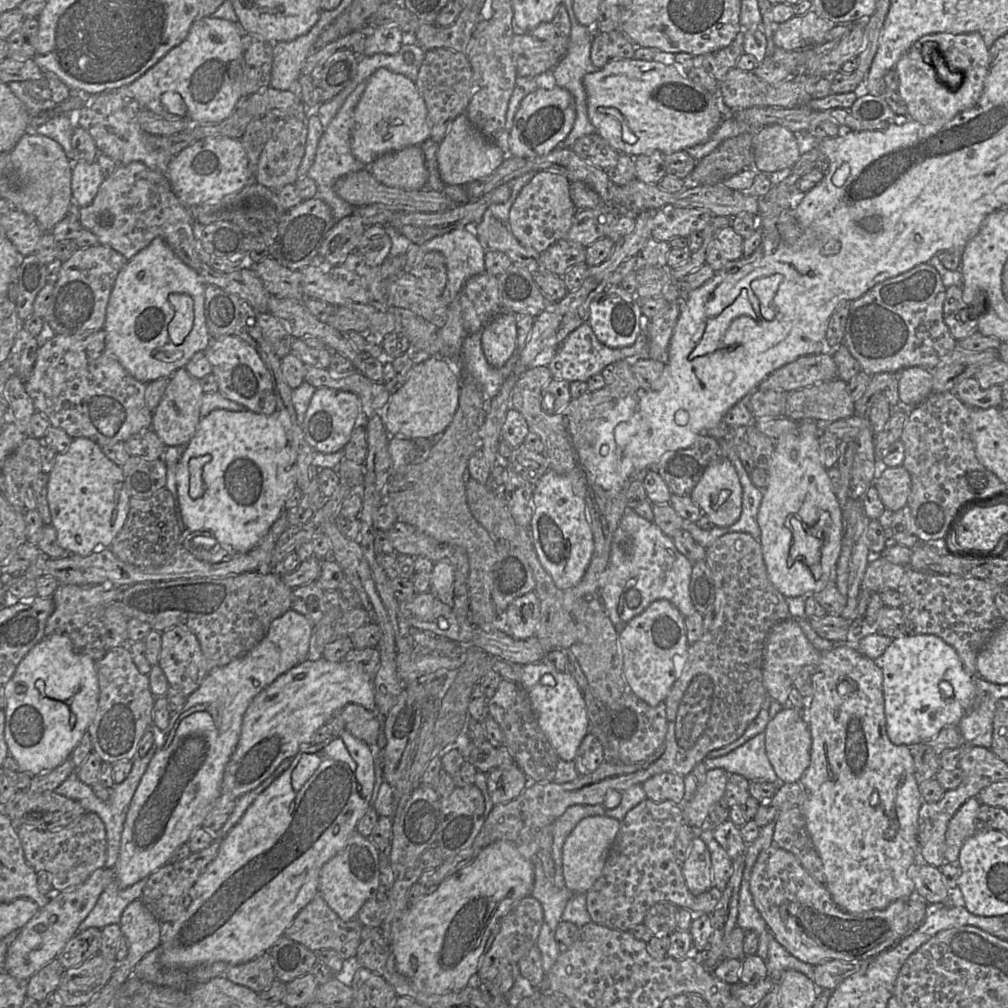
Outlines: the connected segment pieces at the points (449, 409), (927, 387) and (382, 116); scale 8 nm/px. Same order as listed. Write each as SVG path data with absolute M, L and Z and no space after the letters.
M431 356L416 362L405 383L391 392L383 410L383 423L390 436L399 439L427 439L444 433L454 419L459 404L461 374L448 360Z
M910 367L898 374L900 404L906 409L919 405L932 393L932 370Z
M379 68L367 85L353 113L351 152L366 166L379 156L417 146L430 138L425 101L414 82L402 74Z

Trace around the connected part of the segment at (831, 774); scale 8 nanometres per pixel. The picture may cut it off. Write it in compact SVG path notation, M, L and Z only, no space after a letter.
M786 619L774 625L769 631L764 645L762 674L763 684L767 694L780 704L785 705L788 701L789 692L793 687L794 679L806 665L815 665L818 668L817 683L813 696L808 699L807 705L800 710L803 718L809 724L812 736L810 765L799 780L805 792L805 800L801 806L801 810L805 818L806 829L822 860L825 886L831 894L834 903L850 914L859 914L871 910L883 910L892 902L915 894L914 882L908 876L908 869L910 866L918 863L918 814L924 801L914 776L912 748L906 745L894 745L887 735L884 711L883 673L878 665L878 661L864 656L857 649L856 645L835 644L829 651L817 650L809 642L795 619Z

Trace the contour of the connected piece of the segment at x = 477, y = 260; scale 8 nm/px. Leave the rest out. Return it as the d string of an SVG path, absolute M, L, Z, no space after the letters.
M460 228L437 236L420 245L424 253L438 251L445 257L447 284L443 300L449 305L466 281L485 272L485 249L472 228Z

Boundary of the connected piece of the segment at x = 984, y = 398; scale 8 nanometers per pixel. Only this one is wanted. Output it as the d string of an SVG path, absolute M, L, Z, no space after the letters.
M974 377L961 381L953 389L953 393L962 403L971 408L1001 408L1003 402L1002 387L1000 385L982 389Z

